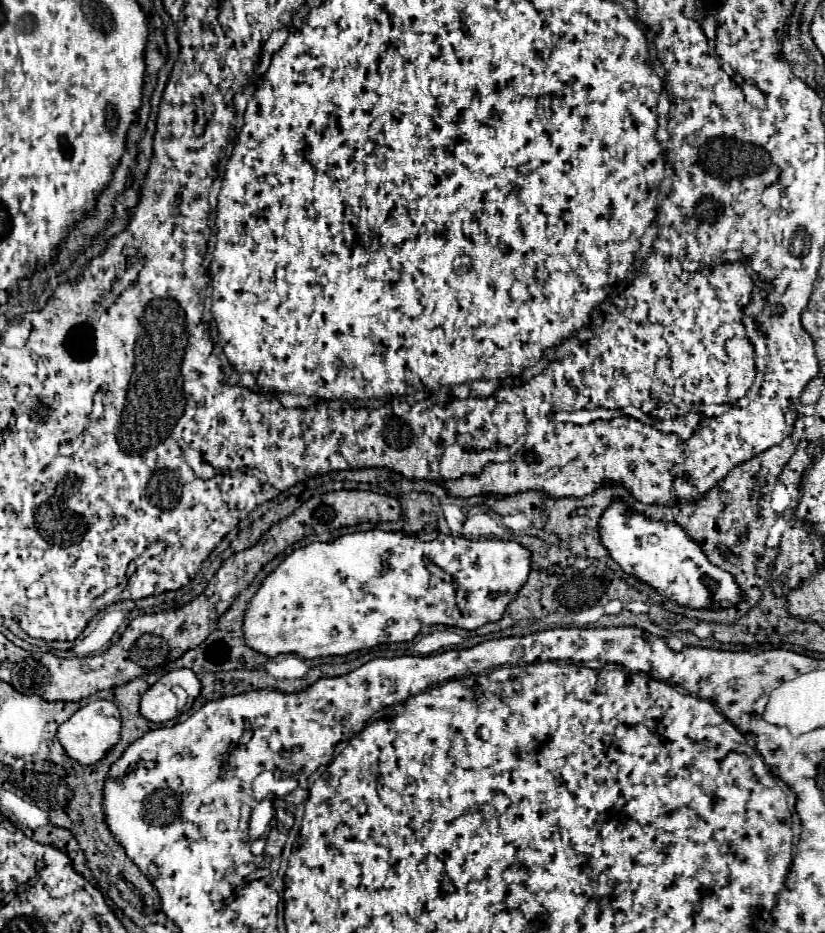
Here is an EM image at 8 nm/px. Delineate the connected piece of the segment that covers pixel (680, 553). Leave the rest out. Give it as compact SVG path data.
M615 501L601 515L601 541L615 563L631 577L651 585L667 601L687 609L729 609L743 601L743 591L731 573L709 563L701 545L687 537L677 523L649 521L635 513L627 515L623 501Z

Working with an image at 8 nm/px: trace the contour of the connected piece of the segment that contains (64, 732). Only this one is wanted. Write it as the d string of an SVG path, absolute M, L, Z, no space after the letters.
M105 699L93 701L85 707L81 707L69 721L65 721L59 727L57 737L71 759L79 761L81 765L93 765L93 763L101 761L101 757L105 757L105 753L111 751L121 737L119 709L111 701L105 701Z

